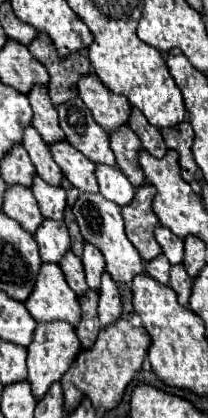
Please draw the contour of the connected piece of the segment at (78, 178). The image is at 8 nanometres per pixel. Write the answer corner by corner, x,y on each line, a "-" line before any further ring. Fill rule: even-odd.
67,140
61,142
53,142
51,154
53,160
59,164
59,168
63,170
63,174
67,176
67,180
77,186
83,192
97,192
97,180
95,180
95,164
89,162
89,158
85,158
85,154
81,154
75,146
71,146

